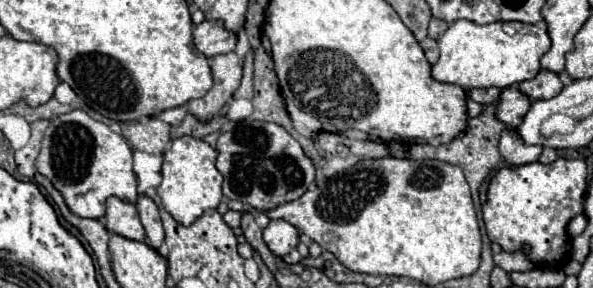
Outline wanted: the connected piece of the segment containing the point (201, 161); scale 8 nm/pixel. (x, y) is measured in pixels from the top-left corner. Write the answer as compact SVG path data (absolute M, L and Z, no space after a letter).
M181 136L171 140L163 154L163 182L157 188L165 210L183 226L189 226L195 218L199 218L207 210L215 210L221 202L221 184L223 176L215 168L217 150L209 146L205 140L197 140L193 136Z

